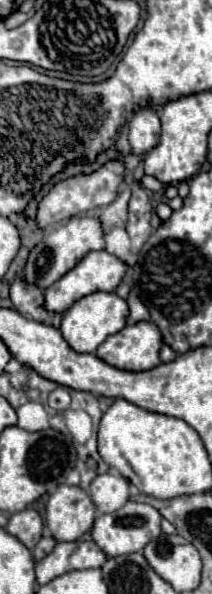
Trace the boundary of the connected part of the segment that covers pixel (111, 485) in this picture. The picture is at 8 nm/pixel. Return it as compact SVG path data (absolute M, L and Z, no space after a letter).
M115 472L99 474L89 486L89 496L99 512L119 510L129 500L129 480Z

